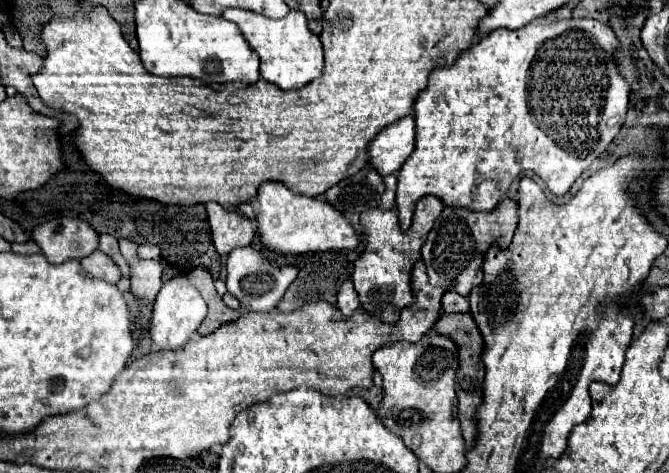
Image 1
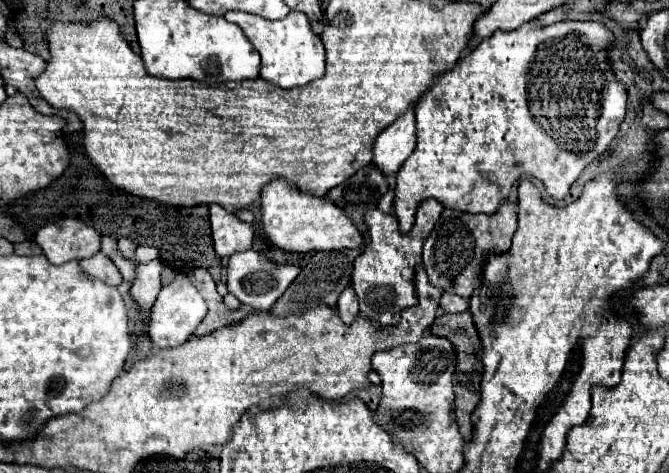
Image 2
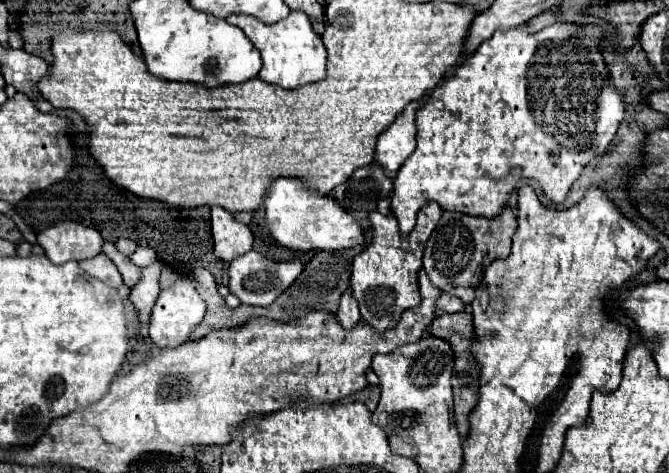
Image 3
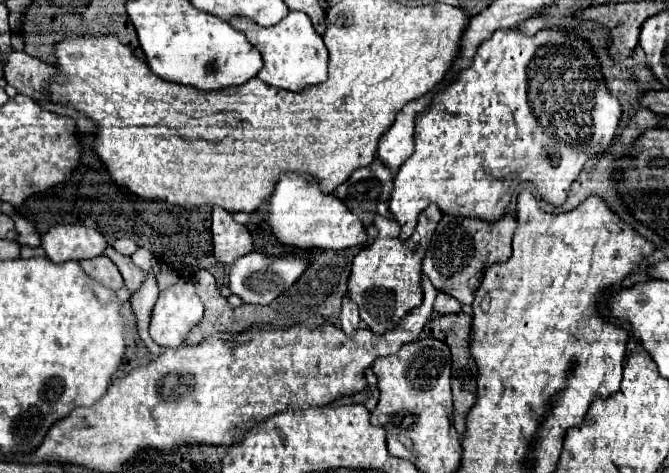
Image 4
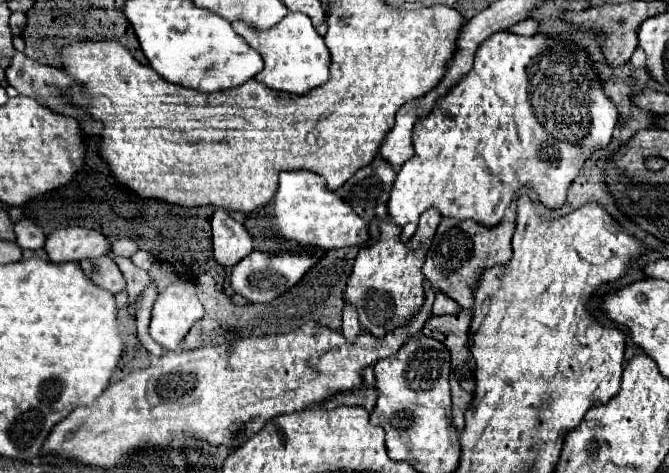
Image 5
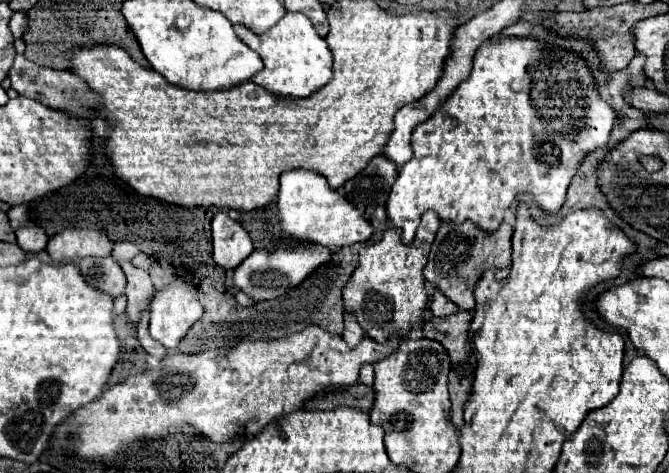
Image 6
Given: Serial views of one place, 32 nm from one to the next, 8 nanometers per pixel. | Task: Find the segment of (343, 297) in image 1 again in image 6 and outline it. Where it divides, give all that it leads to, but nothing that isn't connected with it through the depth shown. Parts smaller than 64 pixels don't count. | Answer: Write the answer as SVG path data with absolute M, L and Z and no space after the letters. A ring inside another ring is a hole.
M350 310L344 312L344 334L342 336L350 348L354 348L358 344L358 340L364 336L364 330L360 328L354 312L350 312Z

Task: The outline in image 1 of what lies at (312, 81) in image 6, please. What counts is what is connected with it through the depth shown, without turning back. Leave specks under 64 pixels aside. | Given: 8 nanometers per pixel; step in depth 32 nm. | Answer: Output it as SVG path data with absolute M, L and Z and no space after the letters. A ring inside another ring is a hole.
M228 8L224 10L222 18L234 22L240 28L244 40L260 56L260 76L270 84L276 84L280 90L298 90L322 74L324 68L322 44L318 36L308 30L306 16L302 12L290 10L284 18L274 20L258 12Z

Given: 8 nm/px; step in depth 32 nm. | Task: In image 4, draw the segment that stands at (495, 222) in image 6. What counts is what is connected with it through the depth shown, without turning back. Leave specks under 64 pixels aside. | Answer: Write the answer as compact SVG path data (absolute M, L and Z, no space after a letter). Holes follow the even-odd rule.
M554 26L554 28L544 28L540 32L536 32L534 36L526 36L524 32L520 30L498 30L490 40L484 40L480 46L478 46L478 52L476 56L472 58L472 64L464 70L460 70L456 74L454 80L448 80L444 82L444 86L434 94L430 106L416 116L416 134L414 134L414 140L416 140L416 150L414 154L400 166L396 178L394 178L394 192L390 196L390 212L394 216L394 220L400 224L400 230L402 230L402 238L410 236L416 228L416 222L418 222L418 214L430 204L438 204L438 208L444 212L444 214L452 214L452 216L472 216L472 218L482 218L482 220L496 220L504 214L516 186L518 186L518 178L520 180L530 180L538 186L542 198L554 206L562 206L566 196L568 196L568 190L572 186L572 182L578 178L580 170L584 168L584 164L604 152L608 148L608 144L612 142L614 138L614 132L618 128L618 122L622 118L622 104L620 100L608 90L606 86L606 78L602 74L602 66L600 66L600 60L598 56L594 54L594 48L590 46L588 40L580 38L576 32L572 30L564 30L560 26Z

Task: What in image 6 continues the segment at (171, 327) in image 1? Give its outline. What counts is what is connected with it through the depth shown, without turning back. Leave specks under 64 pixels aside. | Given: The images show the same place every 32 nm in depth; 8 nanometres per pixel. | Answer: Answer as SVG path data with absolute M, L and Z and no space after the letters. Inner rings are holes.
M176 280L156 292L150 304L150 336L176 350L190 326L200 320L202 304L198 302L196 286L186 280Z

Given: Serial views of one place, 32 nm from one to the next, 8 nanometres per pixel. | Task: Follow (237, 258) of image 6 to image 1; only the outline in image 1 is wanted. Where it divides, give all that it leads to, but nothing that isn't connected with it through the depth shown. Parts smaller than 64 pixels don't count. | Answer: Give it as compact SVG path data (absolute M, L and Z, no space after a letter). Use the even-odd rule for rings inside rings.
M208 202L206 212L212 230L212 242L218 254L228 254L234 248L248 246L252 242L254 224L244 214L236 212L236 208L226 210L216 202Z

